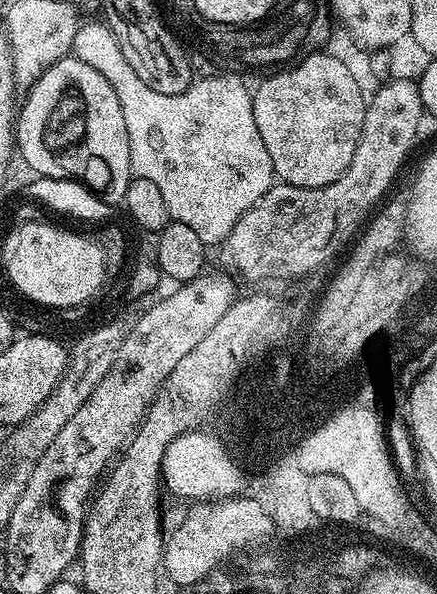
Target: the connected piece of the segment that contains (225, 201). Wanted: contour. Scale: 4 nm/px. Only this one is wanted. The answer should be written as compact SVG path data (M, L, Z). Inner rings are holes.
M80 22L77 37L73 37L71 55L85 61L85 65L93 65L93 69L97 69L97 73L113 85L113 93L117 93L121 101L121 113L125 113L125 125L129 129L132 176L157 185L167 214L174 222L189 225L189 229L193 229L203 243L222 244L233 225L237 225L239 218L277 179L273 161L269 161L269 149L265 149L265 141L261 141L261 133L257 133L257 121L253 121L252 88L247 88L235 75L207 75L204 79L196 78L176 95L157 93L157 89L149 89L149 85L133 73L106 22L98 22Z

